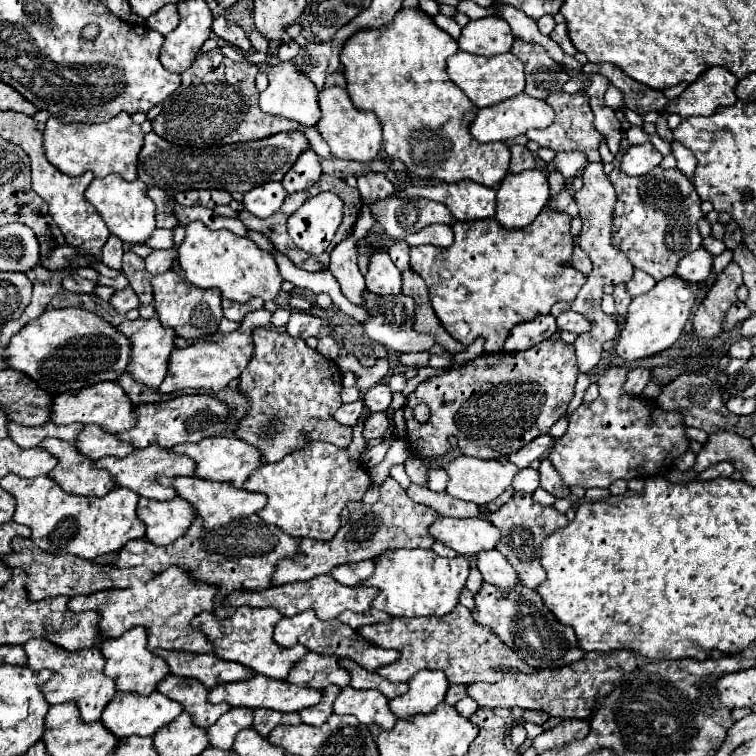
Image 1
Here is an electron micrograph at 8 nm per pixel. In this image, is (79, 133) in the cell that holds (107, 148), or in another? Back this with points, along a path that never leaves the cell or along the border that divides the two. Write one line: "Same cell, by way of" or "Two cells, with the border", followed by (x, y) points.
Same cell, by way of (96, 137)

